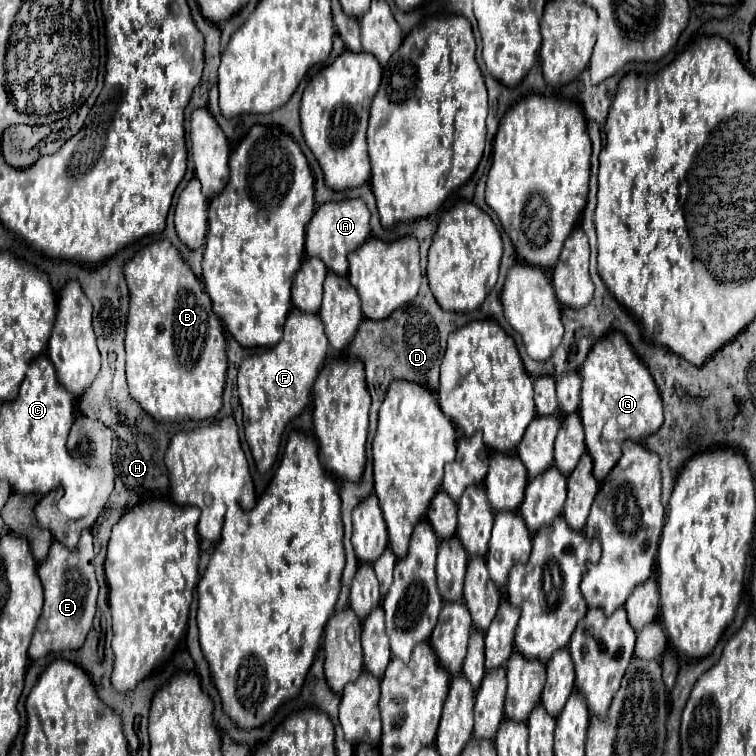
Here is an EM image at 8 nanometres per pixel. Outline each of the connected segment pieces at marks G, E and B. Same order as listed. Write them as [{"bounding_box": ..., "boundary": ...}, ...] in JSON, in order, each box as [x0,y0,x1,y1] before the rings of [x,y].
[{"bounding_box":[580,332,662,482],"boundary":[[[612,332],[594,344],[582,376],[580,418],[586,432],[586,448],[594,460],[594,476],[602,482],[618,462],[626,440],[642,442],[662,426],[662,398],[648,366],[634,354],[632,346],[620,332]]]},{"bounding_box":[28,530,98,660],"boundary":[[[90,530],[82,532],[80,542],[74,550],[68,550],[58,540],[52,542],[50,552],[46,556],[46,564],[38,566],[38,574],[44,586],[44,610],[36,624],[28,650],[32,660],[38,660],[52,650],[76,650],[84,644],[86,634],[92,628],[96,598],[98,598],[98,582],[92,564],[94,564],[94,548]]]},{"bounding_box":[124,240,228,422],"boundary":[[[170,240],[154,242],[146,250],[138,252],[132,260],[128,260],[124,264],[124,276],[126,276],[126,284],[130,286],[130,312],[128,312],[128,324],[126,324],[126,380],[128,380],[130,396],[158,422],[174,422],[174,420],[184,420],[184,418],[190,418],[190,420],[208,420],[208,418],[216,416],[218,410],[220,410],[220,406],[222,406],[222,390],[224,390],[226,366],[228,366],[226,338],[224,338],[222,322],[212,312],[212,304],[210,304],[210,298],[206,296],[202,280],[196,278],[196,274],[192,272],[190,264],[182,258],[182,254],[172,246]]]}]

